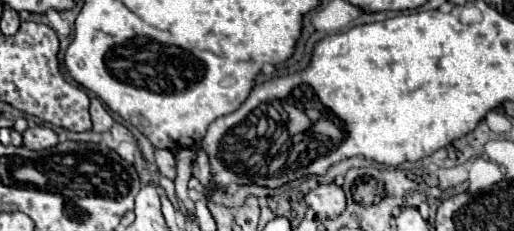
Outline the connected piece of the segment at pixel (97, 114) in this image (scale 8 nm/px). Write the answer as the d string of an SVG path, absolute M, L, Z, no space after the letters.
M94 97L92 103L90 103L90 115L92 115L92 123L94 123L96 133L108 131L112 127L112 123L114 123L112 115L106 111L106 107L102 105L102 101L98 97Z

